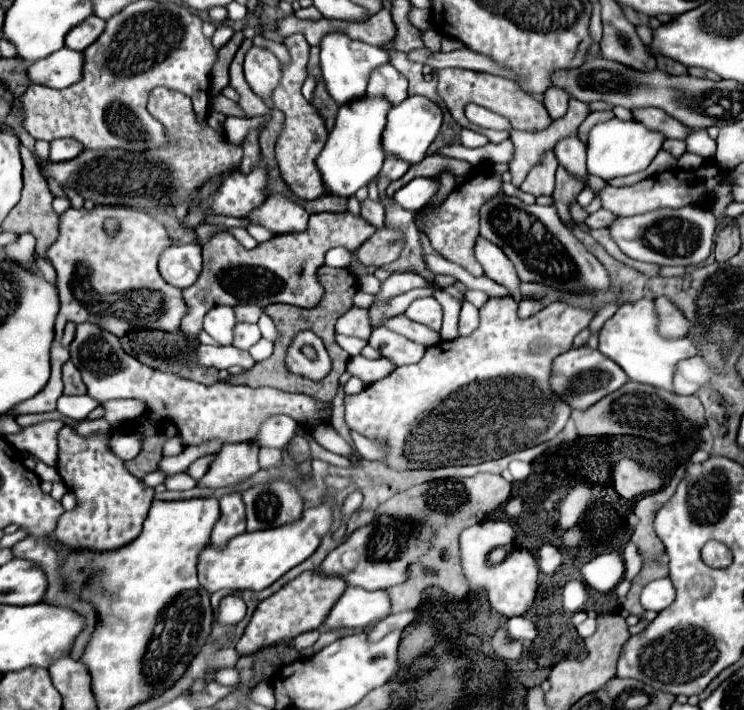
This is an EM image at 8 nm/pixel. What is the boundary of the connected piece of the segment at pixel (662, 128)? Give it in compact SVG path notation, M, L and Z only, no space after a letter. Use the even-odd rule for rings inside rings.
M645 108L645 110L633 110L635 120L645 124L649 130L655 130L663 134L665 138L679 138L685 140L689 136L689 128L685 128L679 120L673 120L669 114L657 110L657 108Z

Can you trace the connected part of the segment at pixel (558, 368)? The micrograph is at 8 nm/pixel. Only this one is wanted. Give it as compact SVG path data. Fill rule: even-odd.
M583 346L569 350L553 360L549 384L555 396L561 396L561 400L565 400L573 410L583 410L593 406L597 400L605 398L607 394L619 390L627 380L629 378L625 376L625 372L613 360L603 356L599 350L589 350Z

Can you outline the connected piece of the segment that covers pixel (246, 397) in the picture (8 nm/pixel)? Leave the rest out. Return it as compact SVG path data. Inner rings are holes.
M79 324L75 338L69 346L71 362L83 376L87 394L105 404L117 398L133 398L146 404L149 410L162 418L169 419L179 429L183 446L199 446L211 440L221 440L223 444L253 442L259 434L261 424L267 418L285 414L293 418L299 426L313 430L315 426L329 424L331 402L321 402L311 396L283 392L275 388L249 388L231 384L205 386L193 380L185 380L175 374L153 370L139 360L133 360L111 332L105 332L95 324ZM213 388L213 396L211 396Z

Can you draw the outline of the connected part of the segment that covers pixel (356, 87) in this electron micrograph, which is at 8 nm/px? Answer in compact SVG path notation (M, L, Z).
M333 32L327 34L321 40L321 70L323 70L323 82L325 88L329 92L329 96L339 104L349 104L353 100L359 100L365 96L365 88L369 82L369 76L375 68L379 68L381 64L389 62L389 54L379 48L379 46L371 46L359 40L353 40L341 32Z

